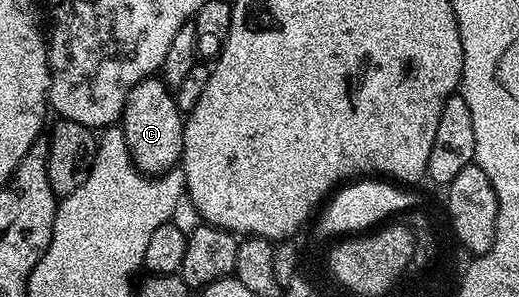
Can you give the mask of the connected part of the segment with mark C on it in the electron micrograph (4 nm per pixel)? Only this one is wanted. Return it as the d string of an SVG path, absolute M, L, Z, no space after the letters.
M158 76L147 77L125 99L121 118L121 128L125 143L135 166L148 175L167 173L176 168L183 156L183 122L184 114L180 113L175 102L174 92Z

